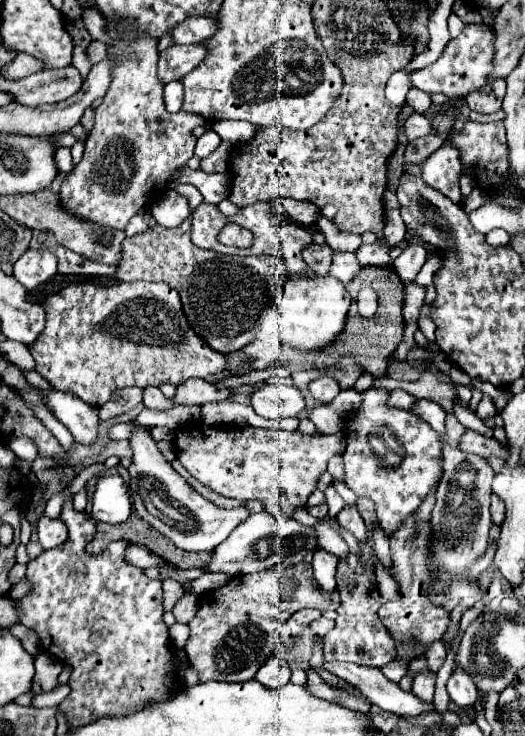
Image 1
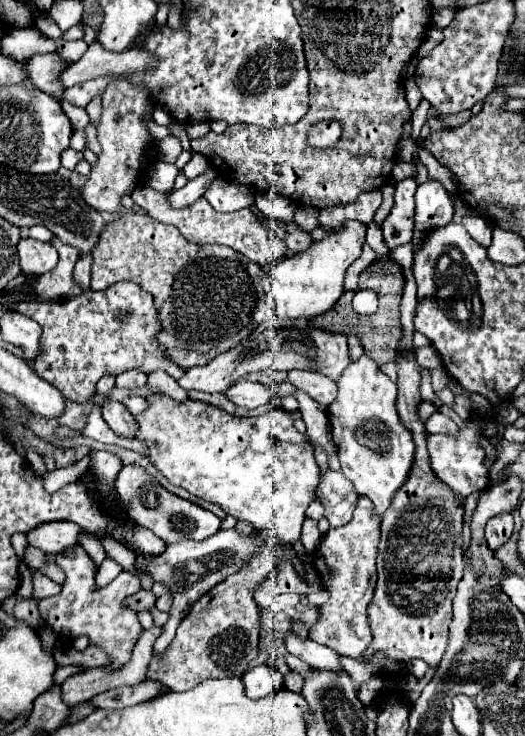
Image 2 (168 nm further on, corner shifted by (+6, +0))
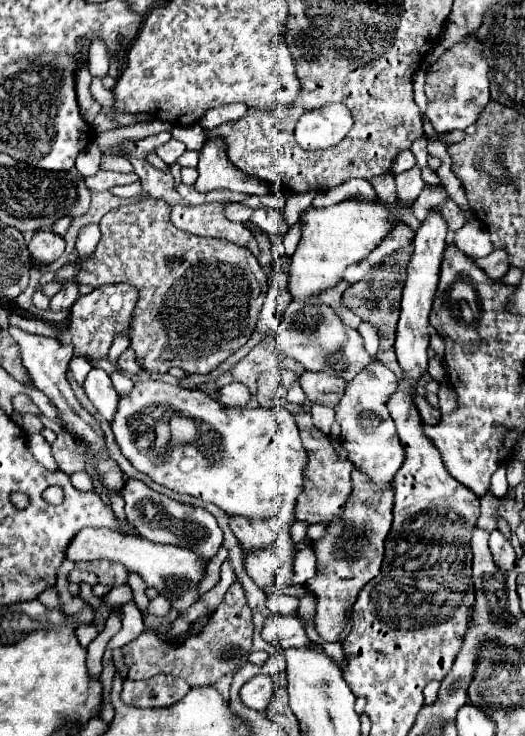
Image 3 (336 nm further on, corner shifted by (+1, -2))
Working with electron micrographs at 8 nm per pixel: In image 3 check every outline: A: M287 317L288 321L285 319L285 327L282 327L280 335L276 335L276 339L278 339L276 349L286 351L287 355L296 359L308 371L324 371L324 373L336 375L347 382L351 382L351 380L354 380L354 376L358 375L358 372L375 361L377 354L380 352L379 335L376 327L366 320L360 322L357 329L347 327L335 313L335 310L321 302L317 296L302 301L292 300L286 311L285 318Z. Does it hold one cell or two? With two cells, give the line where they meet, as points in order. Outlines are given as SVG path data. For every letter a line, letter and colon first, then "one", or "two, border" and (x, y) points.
A: two, border (357, 329), (362, 337), (364, 349), (375, 357)

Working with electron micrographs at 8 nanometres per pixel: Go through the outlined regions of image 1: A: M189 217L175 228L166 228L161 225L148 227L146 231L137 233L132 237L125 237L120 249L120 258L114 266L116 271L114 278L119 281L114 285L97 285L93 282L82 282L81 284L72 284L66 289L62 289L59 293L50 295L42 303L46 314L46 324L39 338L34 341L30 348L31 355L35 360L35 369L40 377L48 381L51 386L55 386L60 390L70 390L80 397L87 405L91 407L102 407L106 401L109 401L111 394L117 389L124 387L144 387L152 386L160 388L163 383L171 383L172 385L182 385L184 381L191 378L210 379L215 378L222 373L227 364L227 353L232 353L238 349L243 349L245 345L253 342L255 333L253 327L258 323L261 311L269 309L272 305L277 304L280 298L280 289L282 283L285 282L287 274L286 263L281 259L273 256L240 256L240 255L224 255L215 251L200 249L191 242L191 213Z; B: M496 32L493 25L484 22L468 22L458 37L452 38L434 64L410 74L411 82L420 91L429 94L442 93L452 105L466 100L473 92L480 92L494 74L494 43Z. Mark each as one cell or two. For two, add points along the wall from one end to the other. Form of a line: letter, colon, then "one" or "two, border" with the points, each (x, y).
A: two, border (119, 282), (141, 279), (169, 284), (178, 293), (190, 328), (211, 348), (225, 354)
B: one

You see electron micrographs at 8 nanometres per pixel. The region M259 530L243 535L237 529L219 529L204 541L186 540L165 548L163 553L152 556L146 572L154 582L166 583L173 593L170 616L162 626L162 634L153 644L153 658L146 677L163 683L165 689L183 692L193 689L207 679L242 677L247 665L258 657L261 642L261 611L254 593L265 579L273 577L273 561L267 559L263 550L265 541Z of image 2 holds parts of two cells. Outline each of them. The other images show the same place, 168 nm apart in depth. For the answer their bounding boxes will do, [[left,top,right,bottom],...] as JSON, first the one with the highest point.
[[146,528,265,658],[148,550,275,692]]

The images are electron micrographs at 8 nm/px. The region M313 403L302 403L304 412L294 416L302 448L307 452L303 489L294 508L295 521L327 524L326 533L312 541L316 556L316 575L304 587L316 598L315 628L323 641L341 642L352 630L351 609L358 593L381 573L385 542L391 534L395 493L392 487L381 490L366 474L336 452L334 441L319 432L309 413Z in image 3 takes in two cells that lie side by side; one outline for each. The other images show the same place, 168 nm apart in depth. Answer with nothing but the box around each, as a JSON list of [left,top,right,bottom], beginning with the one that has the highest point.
[[294,401,355,525],[303,468,395,642]]

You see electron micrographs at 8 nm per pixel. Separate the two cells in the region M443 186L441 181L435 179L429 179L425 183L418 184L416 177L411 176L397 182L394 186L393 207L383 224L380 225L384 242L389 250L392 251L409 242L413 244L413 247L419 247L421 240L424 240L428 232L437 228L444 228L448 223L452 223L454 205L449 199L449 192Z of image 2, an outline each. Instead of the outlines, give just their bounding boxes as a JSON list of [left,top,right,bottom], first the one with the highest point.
[[381,176,416,250],[410,179,453,247]]

